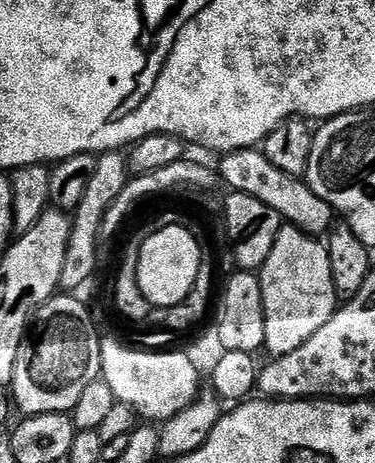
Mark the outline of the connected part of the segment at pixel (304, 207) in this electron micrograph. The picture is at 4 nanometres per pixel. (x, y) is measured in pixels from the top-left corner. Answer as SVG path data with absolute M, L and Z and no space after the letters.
M248 147L222 154L220 159L220 178L222 175L230 183L233 191L242 191L253 197L259 197L261 201L274 207L281 215L282 220L300 227L314 237L324 236L334 226L332 223L335 208L332 202L324 194L321 196L319 192L312 191L304 183L306 181L304 178L284 171L280 165L265 155L264 150Z

